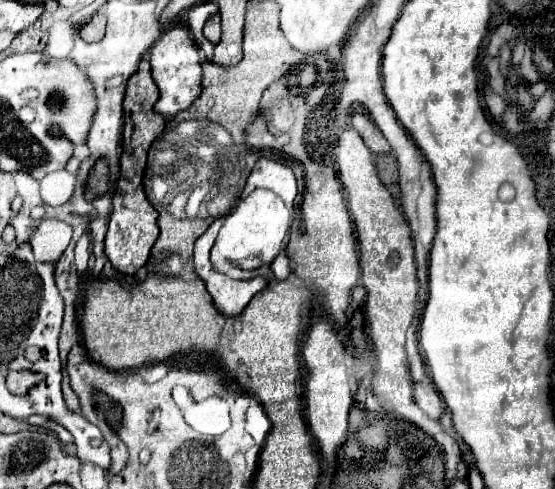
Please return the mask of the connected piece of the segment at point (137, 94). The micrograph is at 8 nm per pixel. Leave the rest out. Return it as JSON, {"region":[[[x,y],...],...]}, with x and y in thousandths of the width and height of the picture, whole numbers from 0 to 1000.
{"region":[[[258,119],[250,131],[247,151],[240,151],[229,168],[229,192],[222,209],[225,225],[225,315],[218,319],[218,360],[204,397],[204,434],[196,442],[196,470],[189,483],[189,519],[204,548],[211,556],[240,564],[254,544],[261,544],[268,528],[268,511],[279,499],[286,483],[283,466],[283,429],[272,421],[272,413],[261,401],[258,389],[258,360],[261,360],[261,339],[265,339],[265,311],[276,286],[294,270],[297,249],[294,241],[276,225],[276,213],[286,200],[283,172],[272,155],[272,135],[268,123]]]}

